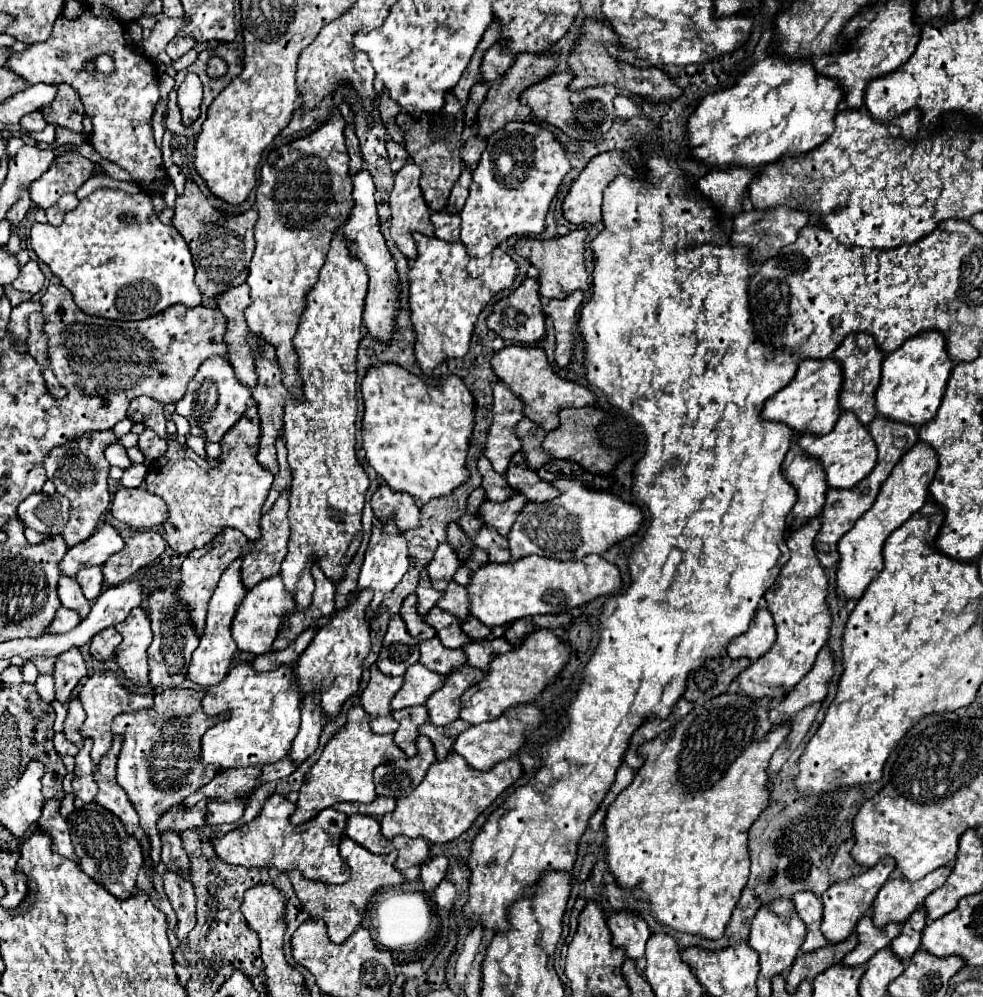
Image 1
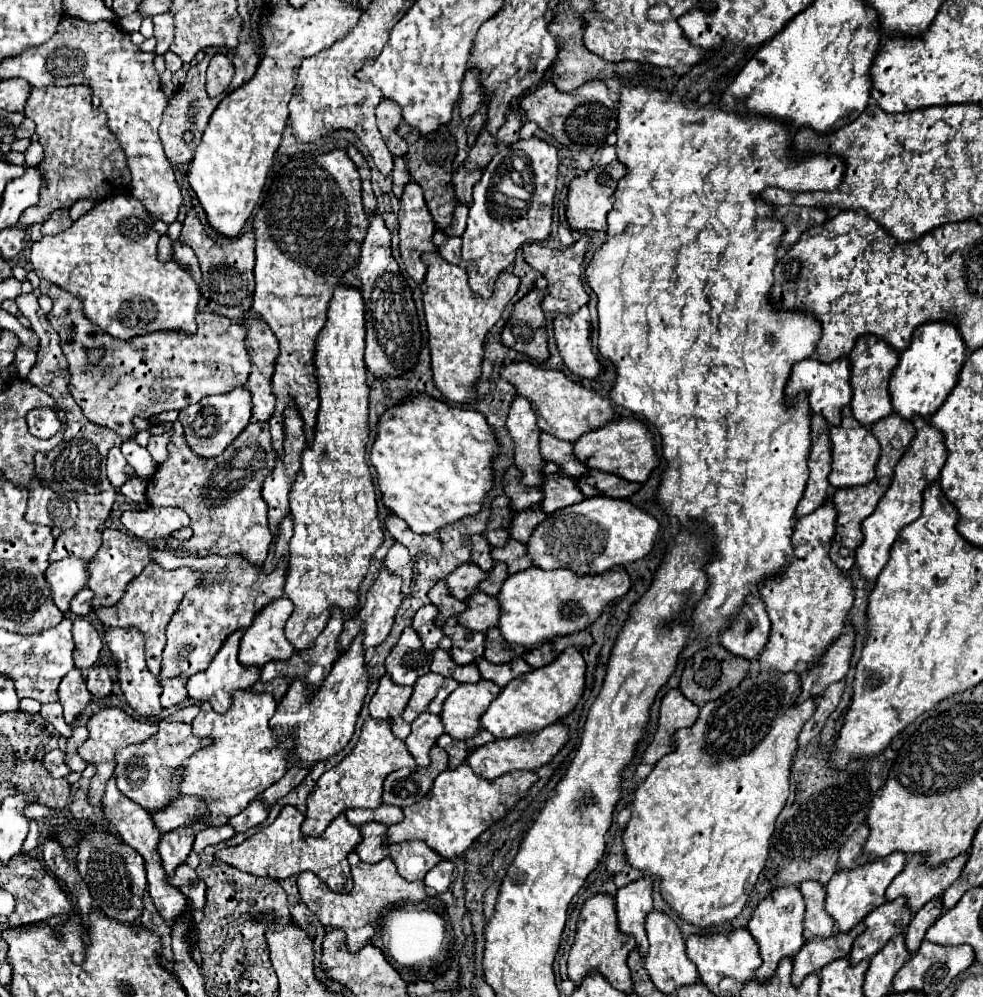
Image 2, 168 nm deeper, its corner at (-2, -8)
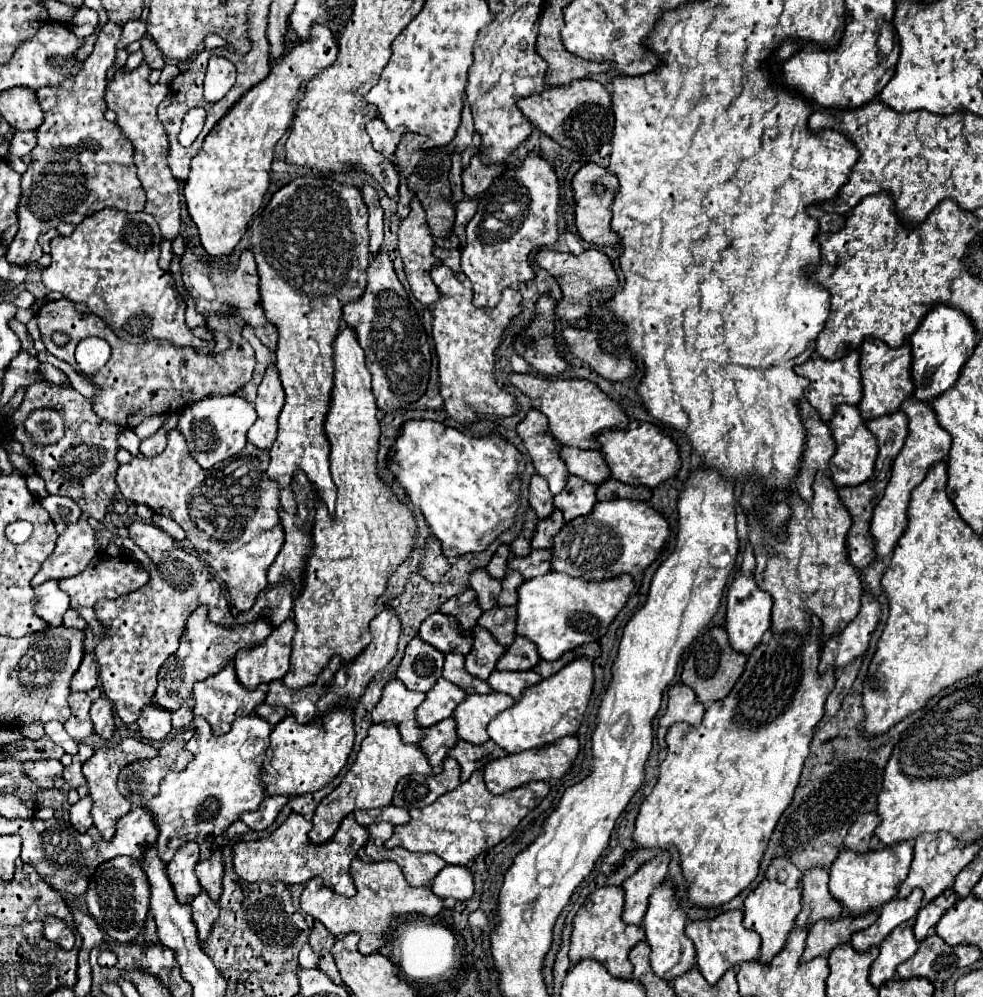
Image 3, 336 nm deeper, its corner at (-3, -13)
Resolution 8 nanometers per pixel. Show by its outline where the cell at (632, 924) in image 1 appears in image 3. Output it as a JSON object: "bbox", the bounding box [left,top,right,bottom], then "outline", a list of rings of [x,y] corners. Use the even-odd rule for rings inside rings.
{"bbox":[622,853,670,925],"outline":[[[662,853],[654,861],[642,865],[632,877],[624,881],[622,889],[626,895],[626,903],[624,903],[622,921],[626,925],[642,925],[652,891],[666,879],[668,861],[670,861],[668,853]]]}

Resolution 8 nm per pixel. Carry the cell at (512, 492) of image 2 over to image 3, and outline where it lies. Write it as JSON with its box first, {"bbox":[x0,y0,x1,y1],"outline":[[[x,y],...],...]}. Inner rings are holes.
{"bbox":[528,475,554,519],"outline":[[[534,475],[534,477],[530,479],[528,503],[530,503],[530,507],[534,509],[534,513],[536,513],[538,519],[546,519],[546,517],[554,511],[552,493],[550,493],[550,489],[548,489],[546,479],[542,479],[540,475]]]}

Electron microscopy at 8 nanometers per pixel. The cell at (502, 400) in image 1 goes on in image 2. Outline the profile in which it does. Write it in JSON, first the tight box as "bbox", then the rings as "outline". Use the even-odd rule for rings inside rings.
{"bbox":[507,396,545,486],"outline":[[[517,396],[507,416],[507,428],[515,442],[515,466],[523,472],[525,486],[541,486],[545,460],[539,452],[539,428],[531,404]]]}

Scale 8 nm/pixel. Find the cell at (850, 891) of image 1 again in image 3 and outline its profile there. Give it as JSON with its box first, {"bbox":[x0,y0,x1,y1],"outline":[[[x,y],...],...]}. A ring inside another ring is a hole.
{"bbox":[830,843,912,917],"outline":[[[900,843],[900,847],[884,847],[882,851],[870,851],[858,855],[842,849],[836,863],[830,867],[830,893],[846,909],[848,917],[860,917],[864,913],[880,909],[884,903],[892,901],[906,879],[912,863],[912,845]]]}

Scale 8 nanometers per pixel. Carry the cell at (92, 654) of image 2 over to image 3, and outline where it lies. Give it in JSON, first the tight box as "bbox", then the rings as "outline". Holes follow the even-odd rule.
{"bbox":[70,651,98,691],"outline":[[[90,651],[84,653],[82,657],[82,663],[76,671],[76,675],[72,677],[72,683],[70,683],[70,689],[72,691],[88,691],[92,687],[98,685],[98,667],[96,667],[96,659]]]}

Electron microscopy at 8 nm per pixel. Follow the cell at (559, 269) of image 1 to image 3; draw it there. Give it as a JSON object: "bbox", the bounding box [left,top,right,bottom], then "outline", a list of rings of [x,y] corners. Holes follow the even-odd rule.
{"bbox":[534,249,618,325],"outline":[[[540,249],[536,253],[534,261],[536,261],[536,265],[546,269],[558,281],[558,285],[562,289],[562,299],[556,303],[554,311],[556,311],[556,317],[560,321],[566,321],[568,325],[580,325],[584,321],[584,317],[590,313],[590,293],[592,291],[598,291],[602,287],[612,287],[618,283],[618,277],[612,269],[610,259],[598,249],[586,249],[580,255]]]}

